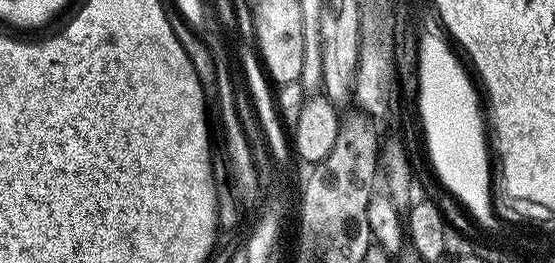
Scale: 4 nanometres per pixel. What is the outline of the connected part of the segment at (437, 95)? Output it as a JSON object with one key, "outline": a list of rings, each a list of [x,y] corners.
{"outline":[[[423,38],[418,49],[419,89],[416,109],[422,118],[420,131],[424,136],[424,151],[426,155],[430,154],[429,166],[438,183],[461,204],[466,215],[476,219],[478,225],[494,227],[498,219],[494,216],[494,203],[490,200],[492,155],[488,150],[484,111],[478,108],[479,92],[475,80],[466,76],[462,68],[463,60],[458,60],[450,52],[451,44],[445,38],[442,39]]]}

